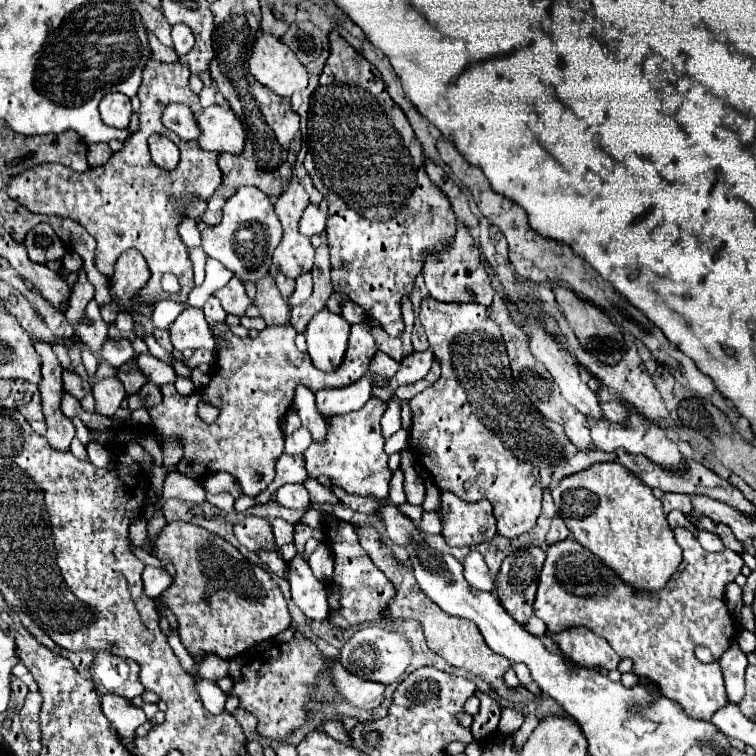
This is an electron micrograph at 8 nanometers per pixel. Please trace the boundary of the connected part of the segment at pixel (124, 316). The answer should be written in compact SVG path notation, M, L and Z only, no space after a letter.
M120 312L118 318L116 318L116 322L114 322L114 326L116 326L120 332L132 332L134 320L132 320L132 316L130 316L128 312Z

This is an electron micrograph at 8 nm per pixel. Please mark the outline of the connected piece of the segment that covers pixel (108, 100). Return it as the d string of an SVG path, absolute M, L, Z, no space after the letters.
M114 92L114 94L106 94L104 100L100 102L100 114L102 120L112 126L112 128L128 128L130 116L132 116L132 108L130 108L130 98Z

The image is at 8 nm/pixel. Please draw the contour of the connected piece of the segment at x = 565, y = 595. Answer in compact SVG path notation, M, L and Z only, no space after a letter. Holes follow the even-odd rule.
M678 526L673 531L680 548L682 548L682 562L668 580L668 584L662 590L636 590L622 582L622 578L604 564L598 556L594 556L590 550L586 550L582 544L578 544L572 538L566 538L562 542L556 542L548 546L548 556L544 562L544 568L540 572L540 584L534 600L534 614L542 618L548 626L548 632L560 632L570 626L586 626L592 632L604 636L610 646L616 650L620 658L632 658L634 668L632 672L638 678L646 678L654 686L660 688L660 692L674 702L680 702L688 714L694 718L710 720L716 710L728 704L726 688L724 688L724 676L720 670L720 656L730 648L730 630L736 630L734 618L728 612L724 592L730 582L740 574L744 560L740 554L724 548L720 552L706 552L692 536L692 532L684 526ZM706 646L710 648L714 660L710 664L704 664L696 658L694 648Z

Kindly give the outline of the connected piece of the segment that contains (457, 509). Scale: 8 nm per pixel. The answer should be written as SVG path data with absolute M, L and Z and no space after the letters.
M442 492L440 516L444 520L442 536L450 546L476 546L496 534L496 518L488 500L470 504L452 492Z

